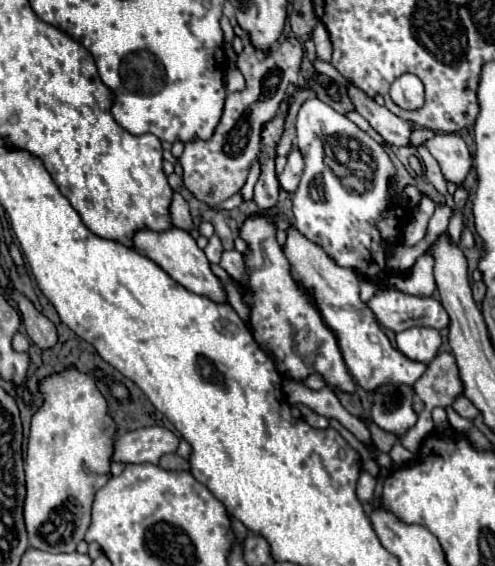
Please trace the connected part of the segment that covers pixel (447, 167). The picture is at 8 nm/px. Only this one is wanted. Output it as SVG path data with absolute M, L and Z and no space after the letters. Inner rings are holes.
M435 134L425 142L425 148L439 162L445 180L461 184L473 166L469 146L457 134Z

